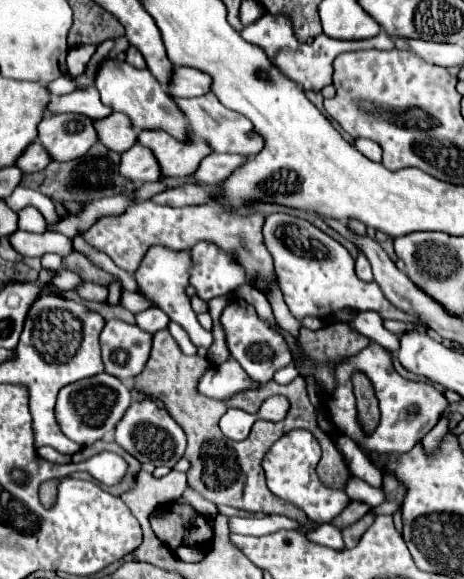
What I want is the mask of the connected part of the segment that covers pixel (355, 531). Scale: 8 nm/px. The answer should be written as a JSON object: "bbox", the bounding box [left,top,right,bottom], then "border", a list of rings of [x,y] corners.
{"bbox":[342,514,374,548],"border":[[[366,514],[364,518],[360,518],[360,522],[354,522],[352,526],[344,526],[342,536],[344,536],[344,548],[354,548],[358,544],[358,540],[362,538],[362,534],[366,532],[366,528],[372,524],[374,516]]]}

